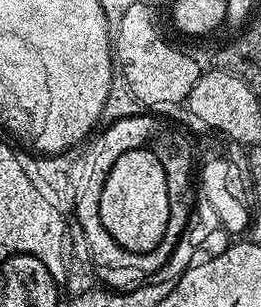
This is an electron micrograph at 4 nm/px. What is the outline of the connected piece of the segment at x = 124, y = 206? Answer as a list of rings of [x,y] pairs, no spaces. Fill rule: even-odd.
[[[133,148],[117,158],[102,190],[101,222],[118,245],[137,254],[158,245],[169,221],[168,188],[165,169],[154,150]]]

